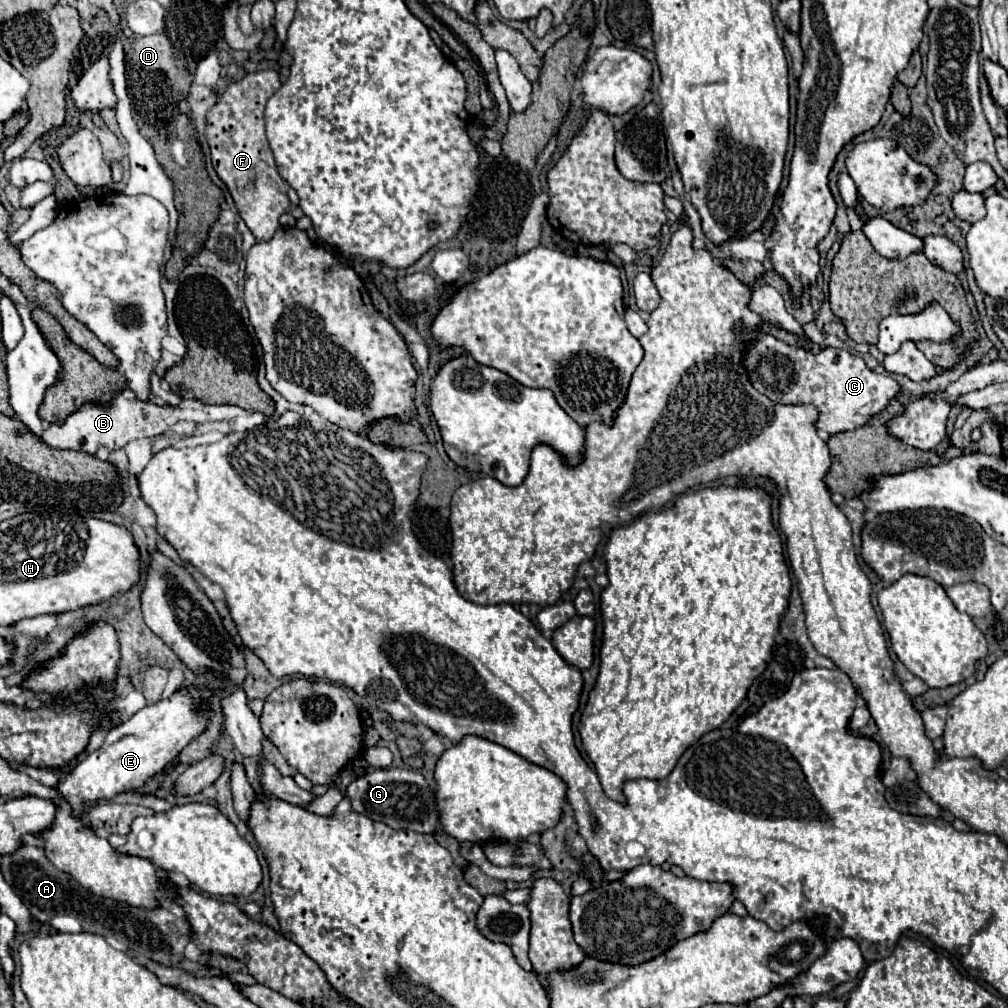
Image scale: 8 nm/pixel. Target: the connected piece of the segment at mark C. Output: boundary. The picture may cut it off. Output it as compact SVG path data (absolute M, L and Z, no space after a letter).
M761 334L749 342L743 352L743 368L753 388L769 400L793 406L813 404L819 410L815 428L827 434L847 432L859 428L859 424L867 424L867 416L881 412L889 398L899 392L899 386L891 376L871 372L863 358L849 350L827 346L819 354L813 354L799 346L789 346L771 334Z

